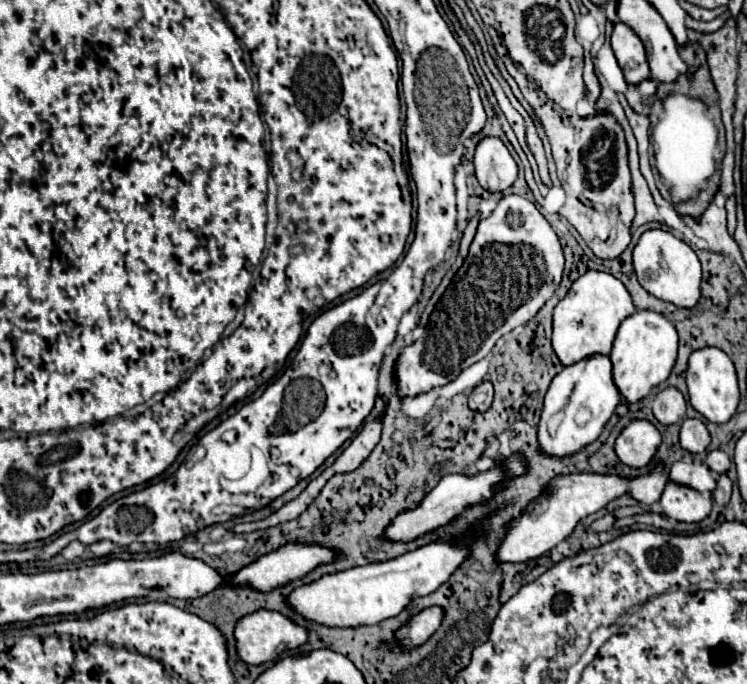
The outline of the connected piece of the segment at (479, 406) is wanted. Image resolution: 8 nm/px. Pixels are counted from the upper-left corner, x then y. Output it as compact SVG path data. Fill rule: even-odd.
M483 381L469 395L469 407L473 411L479 411L479 413L487 411L491 407L491 401L493 401L493 385L491 385L491 381Z

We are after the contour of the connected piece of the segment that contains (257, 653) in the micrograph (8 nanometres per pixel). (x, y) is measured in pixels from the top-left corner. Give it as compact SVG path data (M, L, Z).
M255 611L247 617L243 617L235 625L237 653L245 663L251 663L251 665L273 661L287 649L297 649L297 647L305 645L309 635L311 635L311 631L307 627L297 625L295 621L291 621L289 617L285 617L283 613L277 613L277 611Z

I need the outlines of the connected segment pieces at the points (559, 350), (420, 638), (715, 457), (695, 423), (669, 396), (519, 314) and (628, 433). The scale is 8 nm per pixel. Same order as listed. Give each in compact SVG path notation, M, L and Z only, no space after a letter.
M607 271L581 275L553 311L553 349L563 365L573 365L593 353L609 355L615 333L625 317L635 313L627 287Z
M429 607L425 611L421 611L419 615L415 615L407 625L403 625L397 631L397 641L403 643L405 649L417 647L421 643L425 643L441 625L443 619L443 609L441 607Z
M715 449L715 451L711 451L711 453L707 455L707 465L709 465L709 469L715 471L715 473L727 473L727 469L731 467L731 459L727 457L725 451Z
M687 417L687 419L683 419L679 439L681 439L683 449L687 449L691 453L703 453L711 441L711 435L701 419Z
M665 387L663 391L659 391L655 395L655 401L653 401L651 407L653 407L653 413L655 413L659 423L671 425L671 423L677 423L677 421L681 421L685 417L687 403L685 403L679 389Z
M513 193L505 195L497 203L493 213L487 219L479 221L477 235L469 247L469 255L463 267L453 277L447 291L443 293L441 301L435 305L429 317L429 325L425 327L425 335L411 347L405 347L403 353L399 355L395 365L399 395L413 397L429 391L431 387L445 385L453 381L465 367L487 357L499 337L535 317L535 313L559 287L561 275L563 275L563 249L549 221L525 197Z
M647 419L631 421L615 441L617 457L629 467L645 467L657 447L661 445L661 433Z

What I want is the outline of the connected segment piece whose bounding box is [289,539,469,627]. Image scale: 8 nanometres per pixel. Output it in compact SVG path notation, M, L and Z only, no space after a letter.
M467 539L461 543L429 543L397 559L353 567L335 575L325 575L311 585L303 585L289 595L289 603L307 619L329 627L373 625L399 615L409 599L433 593L467 559Z

